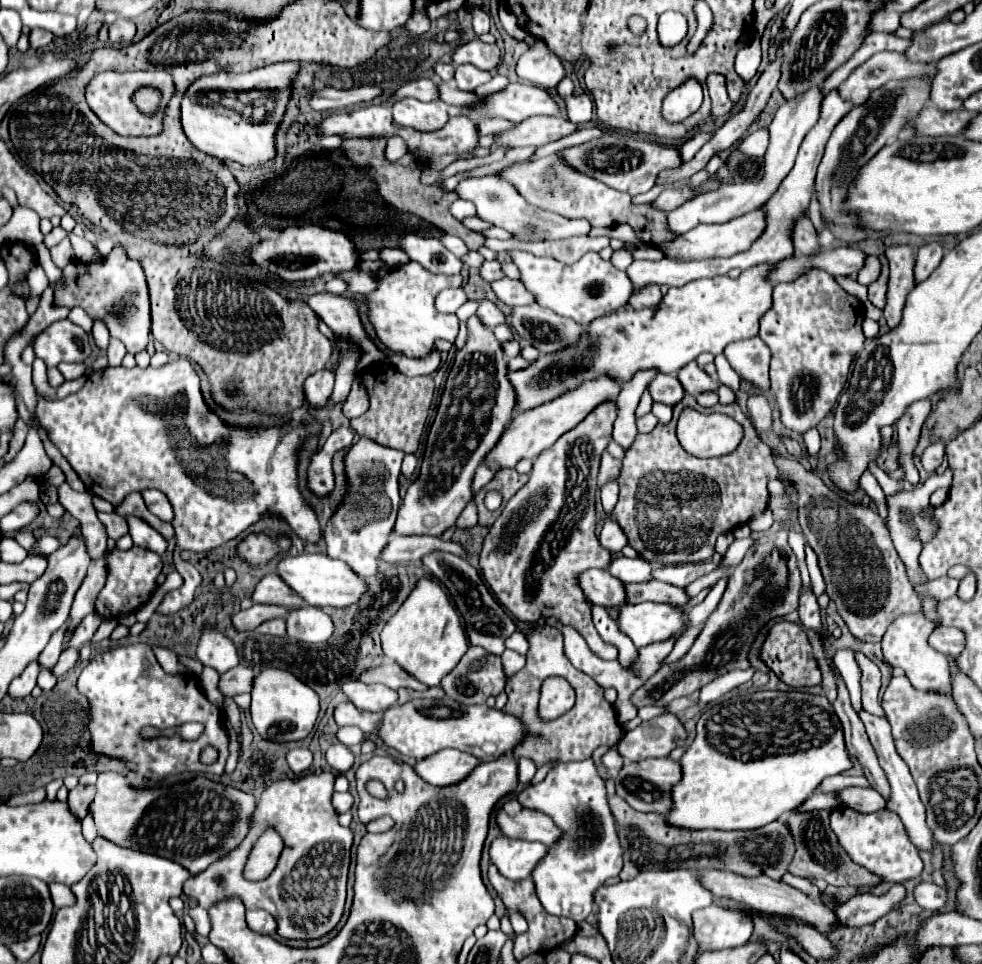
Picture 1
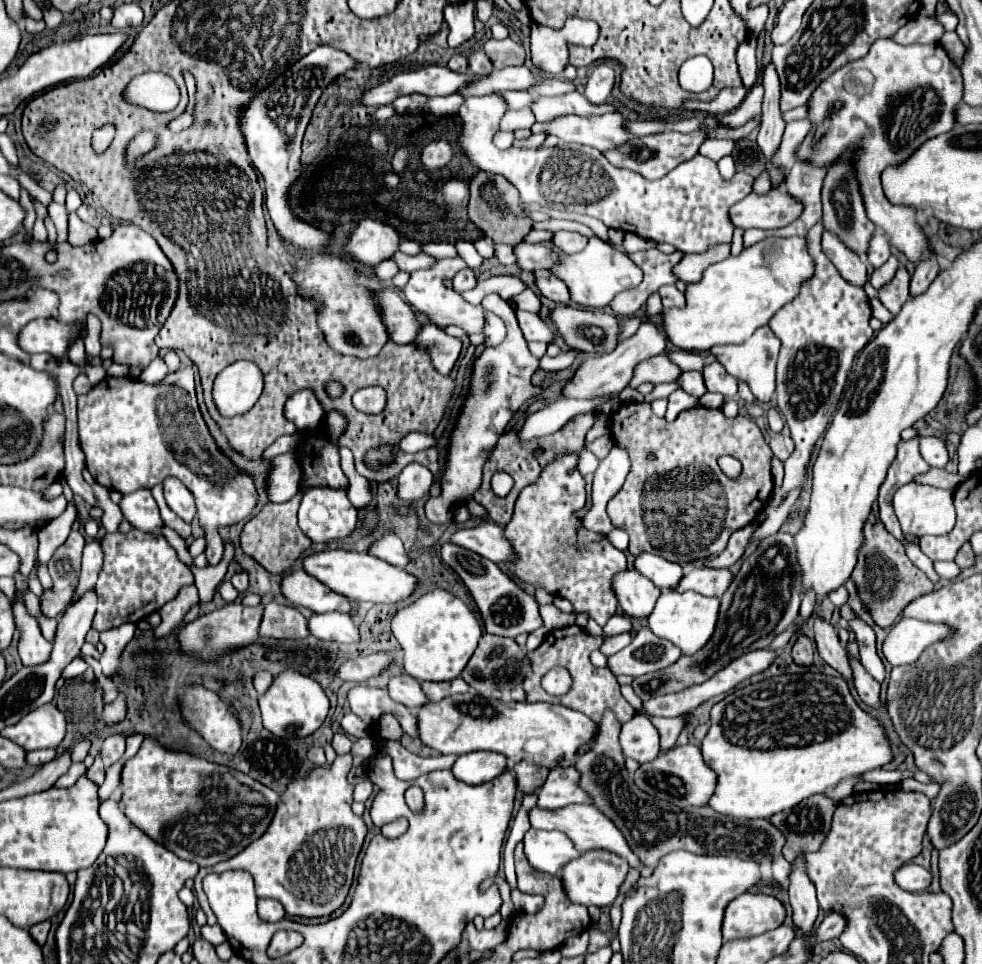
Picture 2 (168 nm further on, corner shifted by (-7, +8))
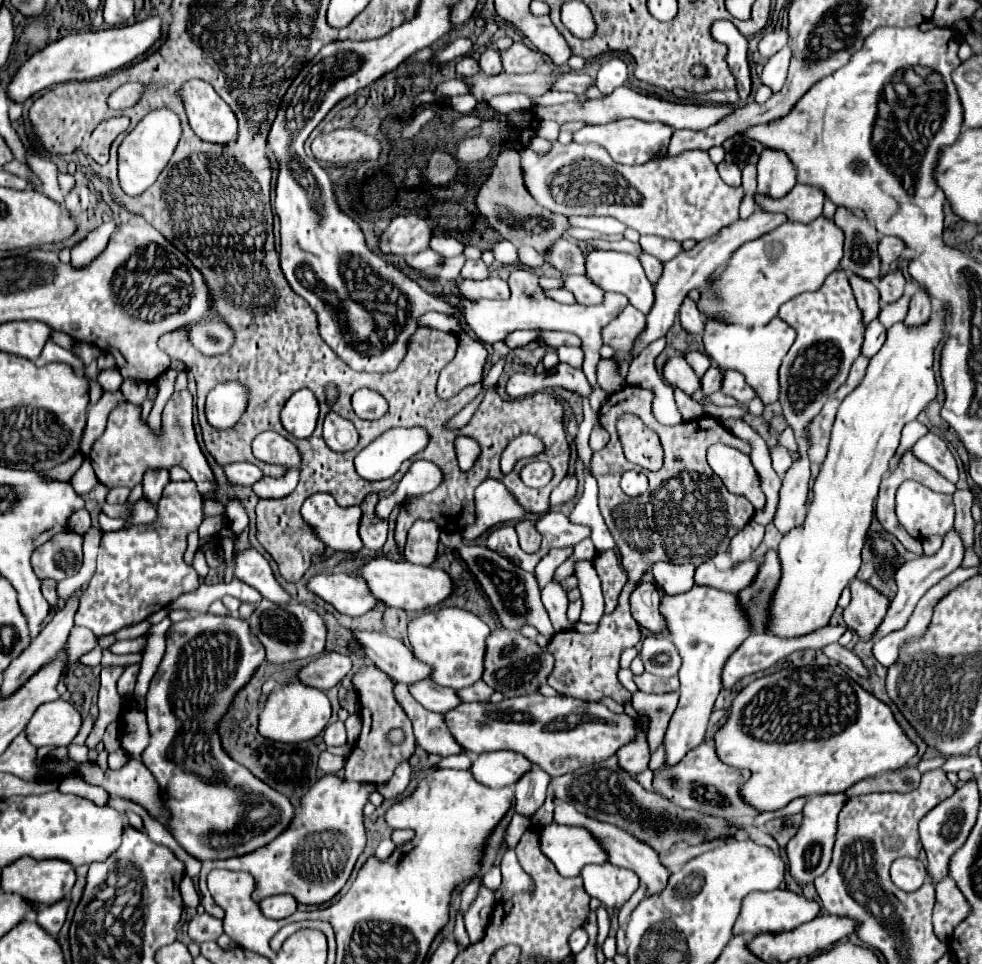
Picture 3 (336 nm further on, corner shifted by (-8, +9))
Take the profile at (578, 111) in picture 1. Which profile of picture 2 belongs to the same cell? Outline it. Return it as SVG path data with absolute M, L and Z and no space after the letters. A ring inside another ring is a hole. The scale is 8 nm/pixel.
M599 64L589 76L589 82L585 86L585 96L595 104L603 104L607 102L613 86L615 86L615 70L605 64Z

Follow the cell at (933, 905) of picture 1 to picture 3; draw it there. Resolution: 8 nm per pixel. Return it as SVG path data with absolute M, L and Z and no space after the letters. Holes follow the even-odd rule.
M896 859L890 867L890 875L902 891L916 891L926 881L926 867L920 859Z

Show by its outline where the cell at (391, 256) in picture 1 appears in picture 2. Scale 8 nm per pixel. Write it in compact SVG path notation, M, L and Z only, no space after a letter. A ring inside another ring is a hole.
M449 242L427 244L423 250L425 250L425 254L431 254L431 256L435 256L435 258L455 258L455 256L459 256L459 254L457 254L457 248L455 248L453 244L449 244Z

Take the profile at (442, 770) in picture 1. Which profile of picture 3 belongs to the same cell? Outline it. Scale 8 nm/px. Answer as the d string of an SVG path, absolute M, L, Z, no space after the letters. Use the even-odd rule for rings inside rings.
M492 751L480 753L472 759L470 773L486 787L506 787L514 785L526 771L532 769L532 763L514 751Z

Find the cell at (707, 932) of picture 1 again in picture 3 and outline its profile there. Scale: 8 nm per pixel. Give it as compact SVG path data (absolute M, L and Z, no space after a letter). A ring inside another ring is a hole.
M774 889L768 893L750 893L742 901L742 911L736 919L732 933L744 933L744 935L758 935L758 933L778 933L794 929L806 921L812 921L818 915L820 907L816 901L808 901L802 895L796 895L792 891Z

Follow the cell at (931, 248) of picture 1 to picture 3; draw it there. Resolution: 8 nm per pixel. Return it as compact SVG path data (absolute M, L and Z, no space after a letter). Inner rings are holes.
M916 287L916 293L910 299L906 323L908 325L920 325L920 323L928 321L930 315L932 315L932 299L928 297L928 293L924 293L924 289Z

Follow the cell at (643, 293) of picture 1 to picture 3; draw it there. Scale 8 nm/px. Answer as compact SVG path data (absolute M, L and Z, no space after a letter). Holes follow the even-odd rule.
M686 297L684 299L684 305L680 307L680 323L686 331L690 333L700 333L704 329L704 321L702 321L702 315L698 315L698 309L696 309L696 303Z

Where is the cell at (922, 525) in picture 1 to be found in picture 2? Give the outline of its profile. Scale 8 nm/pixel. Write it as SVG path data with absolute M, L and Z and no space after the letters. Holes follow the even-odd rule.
M909 482L895 492L893 506L895 506L895 514L901 522L903 532L917 536L917 538L927 536L927 534L935 534L935 536L949 534L955 526L955 506L953 506L953 492L951 490L941 490L935 486Z

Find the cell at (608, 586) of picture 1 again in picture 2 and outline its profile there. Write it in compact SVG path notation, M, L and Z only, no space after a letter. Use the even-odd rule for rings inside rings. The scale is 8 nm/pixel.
M625 570L615 576L615 594L625 614L631 618L647 618L659 598L659 588L637 570Z

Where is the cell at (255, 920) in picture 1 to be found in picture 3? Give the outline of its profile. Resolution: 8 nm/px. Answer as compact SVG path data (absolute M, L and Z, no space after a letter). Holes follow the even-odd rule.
M272 895L260 903L262 913L268 919L284 919L296 911L296 901L292 895Z

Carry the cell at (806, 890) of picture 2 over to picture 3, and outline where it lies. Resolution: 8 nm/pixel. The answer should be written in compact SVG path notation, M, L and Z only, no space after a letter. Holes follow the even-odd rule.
M832 793L832 795L814 795L808 799L808 803L804 805L804 821L802 827L798 829L796 837L788 843L786 847L786 857L788 857L788 871L792 875L792 879L804 887L808 883L814 883L814 879L818 875L822 875L828 865L830 865L830 857L832 857L832 845L834 845L834 833L836 833L836 817L840 813L840 809L846 803L846 795L844 793Z

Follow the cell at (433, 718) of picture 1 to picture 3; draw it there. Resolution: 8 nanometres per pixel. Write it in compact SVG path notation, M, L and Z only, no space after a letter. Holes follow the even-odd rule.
M540 693L504 699L502 703L490 703L490 701L460 703L456 709L444 713L444 721L446 721L452 737L456 739L456 743L462 749L466 749L468 753L478 755L478 753L500 751L500 749L516 751L516 753L522 753L524 757L528 757L528 761L532 761L532 765L544 769L552 777L570 773L574 769L580 769L582 765L598 763L598 761L614 755L622 745L632 741L636 735L636 725L632 723L632 719L626 713L622 713L622 715L610 713L608 709L604 709L602 703L588 703L582 699L572 699L572 697L562 697L562 695L542 697Z

